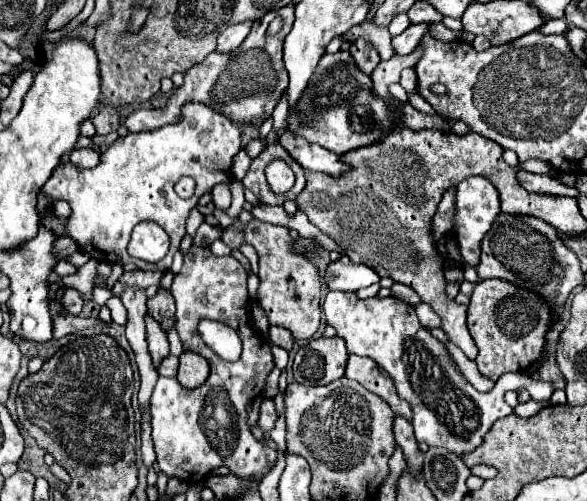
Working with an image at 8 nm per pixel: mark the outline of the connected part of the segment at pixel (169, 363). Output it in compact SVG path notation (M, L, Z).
M174 354L166 356L158 366L160 376L176 376L176 370L178 370L178 356L174 356Z

